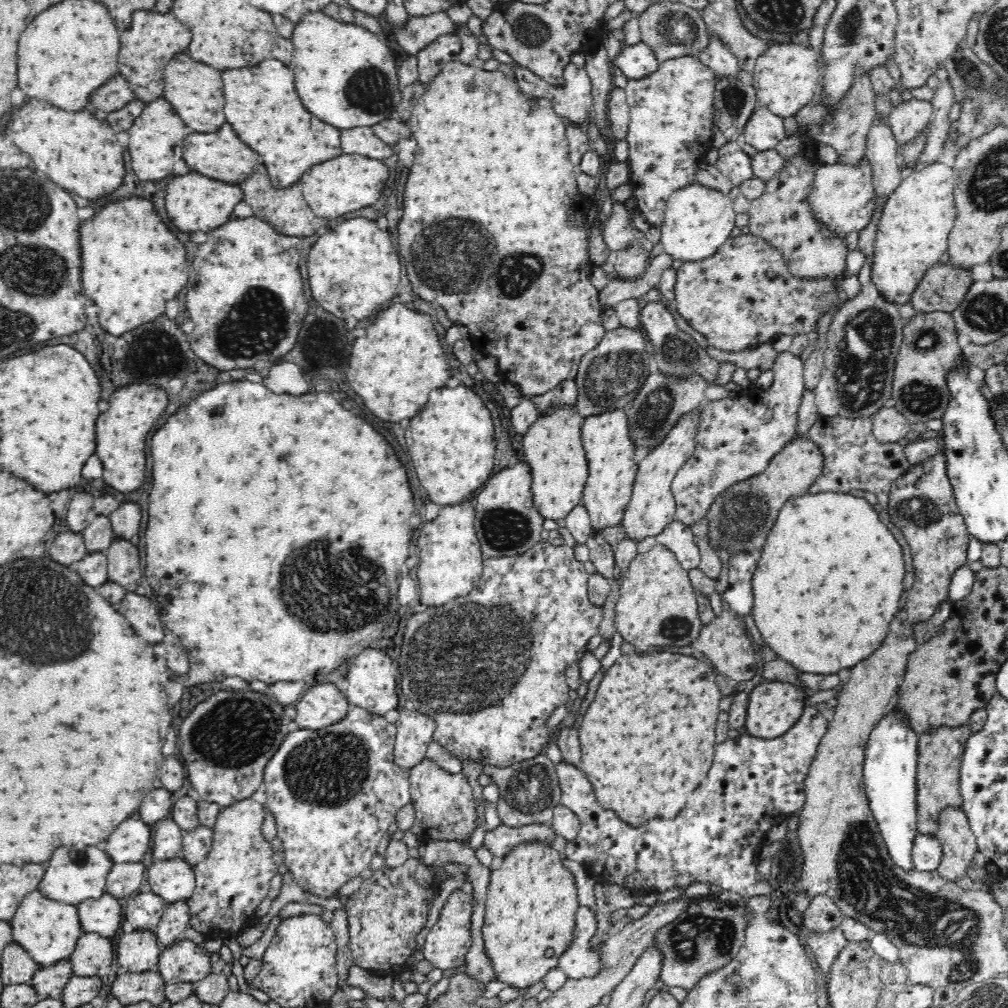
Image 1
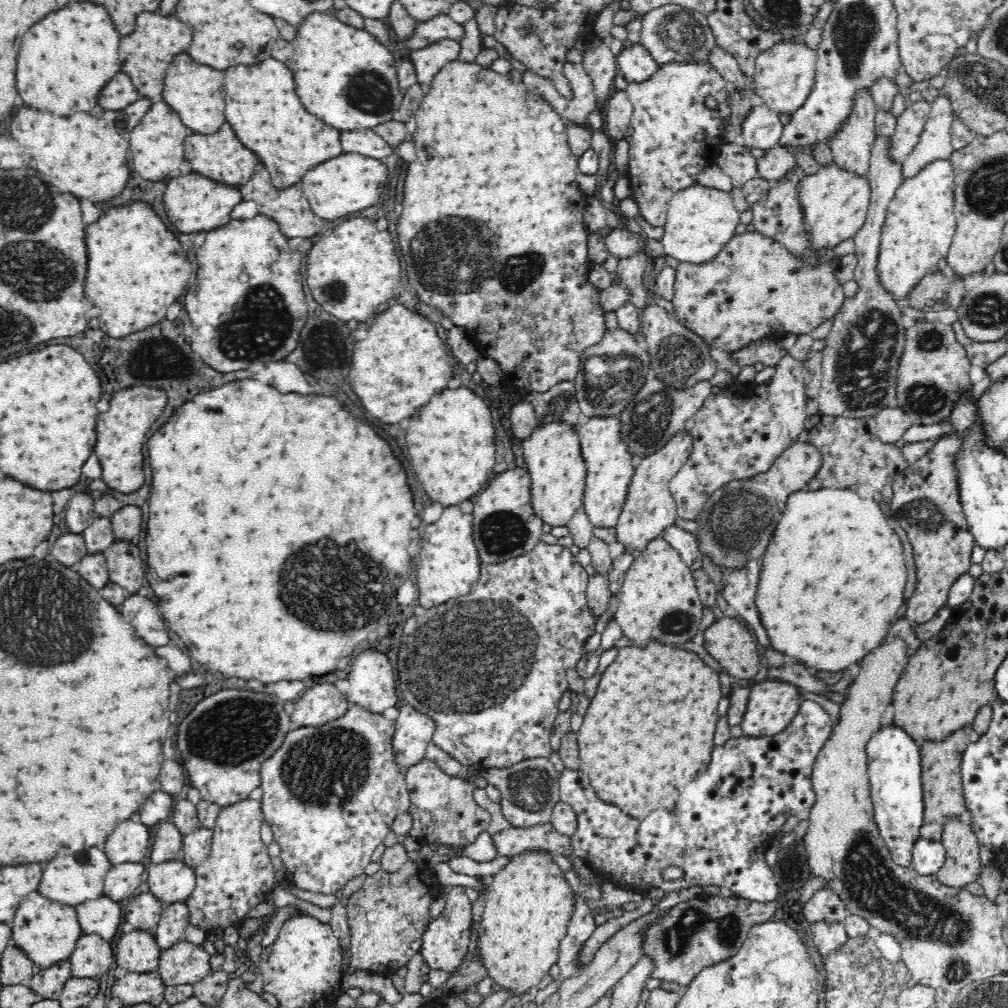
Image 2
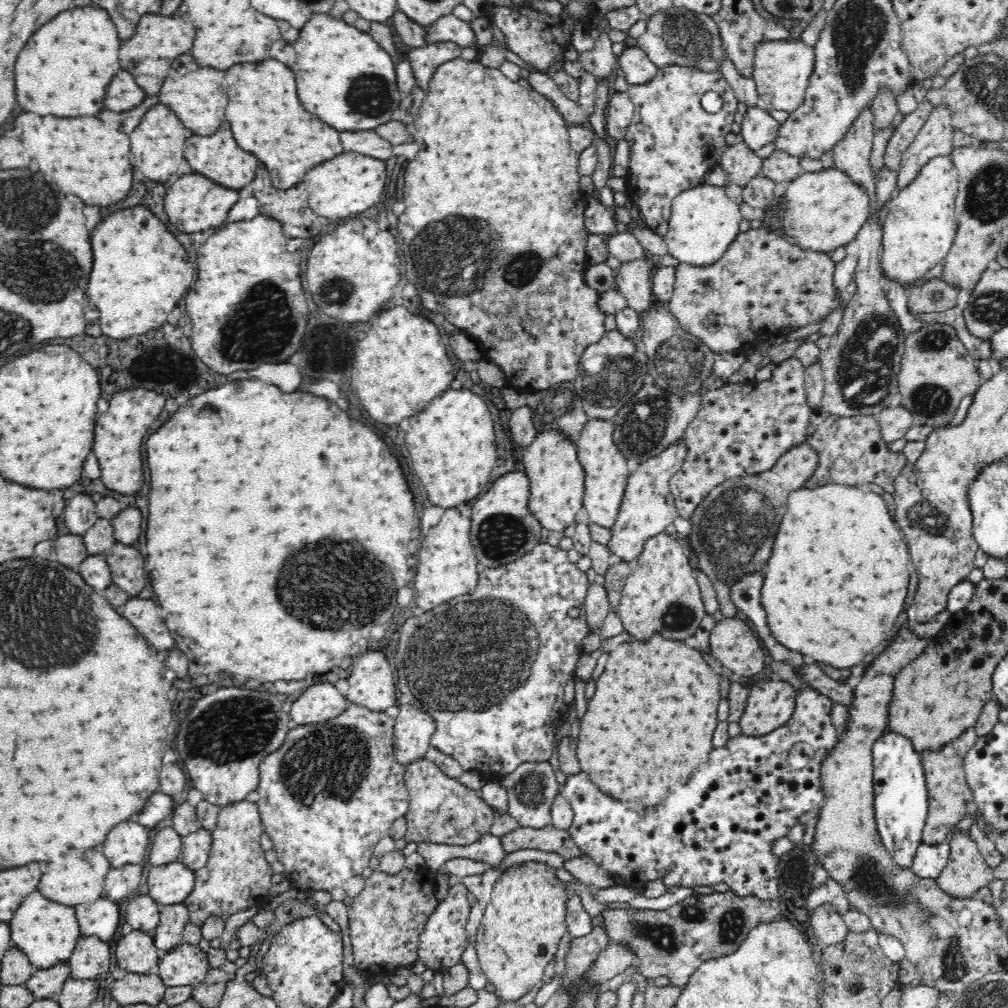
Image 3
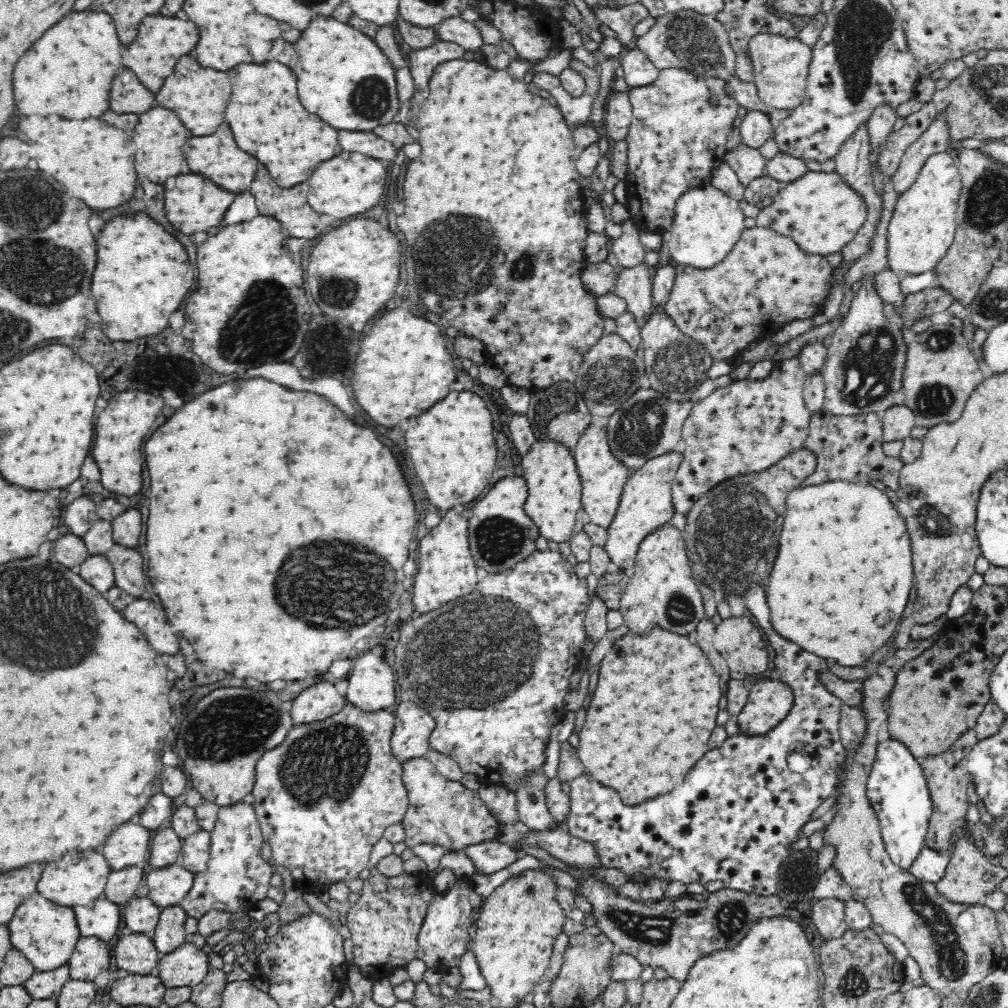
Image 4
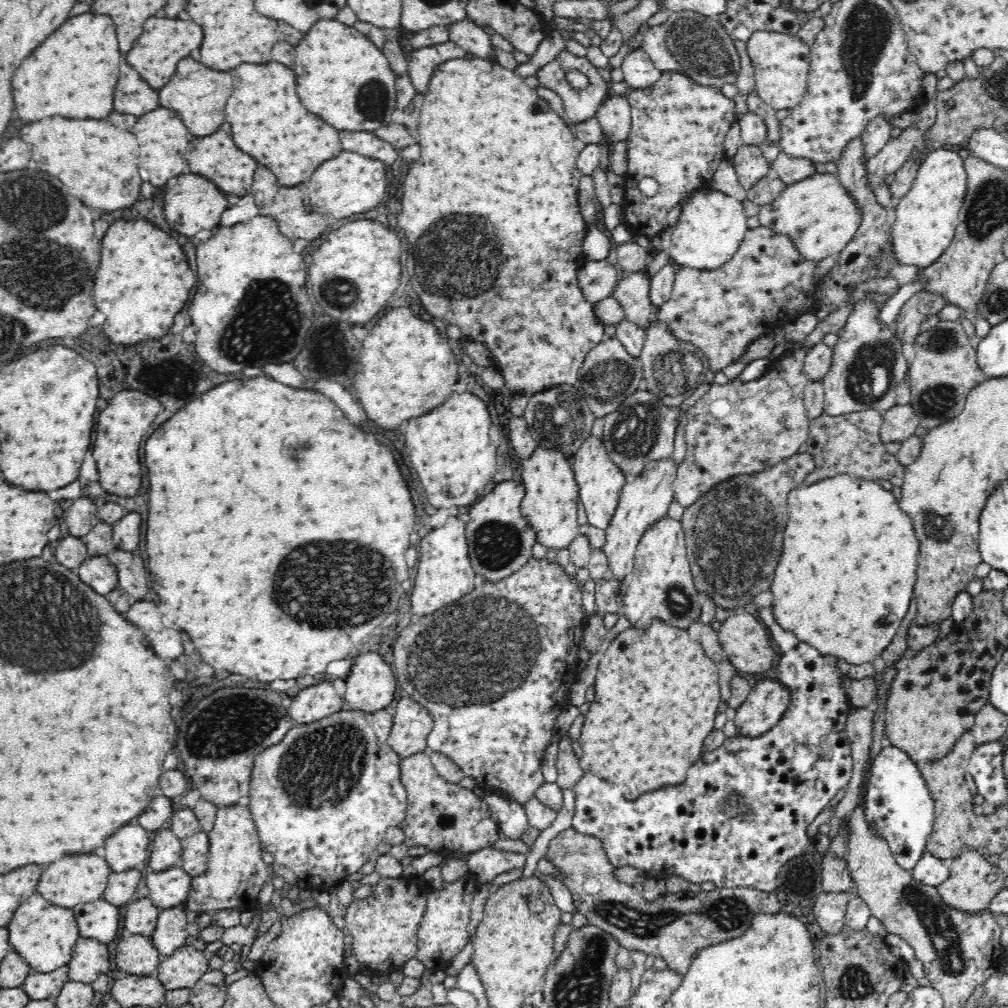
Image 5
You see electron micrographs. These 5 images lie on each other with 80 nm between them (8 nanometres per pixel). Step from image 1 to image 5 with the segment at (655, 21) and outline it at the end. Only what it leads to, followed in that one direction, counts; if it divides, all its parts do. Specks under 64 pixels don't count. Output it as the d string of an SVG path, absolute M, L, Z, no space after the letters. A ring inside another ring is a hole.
M697 12L671 13L665 23L648 30L641 48L656 68L683 74L700 86L722 88L724 84L736 83L740 74L740 55L728 31L717 18Z

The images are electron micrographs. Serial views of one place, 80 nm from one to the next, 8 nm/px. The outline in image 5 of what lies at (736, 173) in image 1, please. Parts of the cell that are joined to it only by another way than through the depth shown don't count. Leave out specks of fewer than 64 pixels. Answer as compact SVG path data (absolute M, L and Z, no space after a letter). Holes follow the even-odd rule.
M740 145L737 154L730 159L735 167L740 186L747 191L758 185L772 168L770 162L762 155L759 146Z

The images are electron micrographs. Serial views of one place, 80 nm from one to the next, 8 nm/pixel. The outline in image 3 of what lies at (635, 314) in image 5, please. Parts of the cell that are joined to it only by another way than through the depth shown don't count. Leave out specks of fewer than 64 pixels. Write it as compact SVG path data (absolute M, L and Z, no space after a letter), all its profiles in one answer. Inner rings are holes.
M646 257L626 262L616 270L616 290L625 296L627 306L639 316L648 312L656 303L653 296L651 275L655 263Z

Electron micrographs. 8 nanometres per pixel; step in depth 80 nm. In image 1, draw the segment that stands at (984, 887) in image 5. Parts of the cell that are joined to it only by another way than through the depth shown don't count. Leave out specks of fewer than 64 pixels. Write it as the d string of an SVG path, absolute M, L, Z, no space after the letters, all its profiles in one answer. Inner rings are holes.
M963 809L944 810L940 814L938 832L934 837L940 841L943 852L937 873L946 882L958 882L960 878L966 878L979 850L976 835Z

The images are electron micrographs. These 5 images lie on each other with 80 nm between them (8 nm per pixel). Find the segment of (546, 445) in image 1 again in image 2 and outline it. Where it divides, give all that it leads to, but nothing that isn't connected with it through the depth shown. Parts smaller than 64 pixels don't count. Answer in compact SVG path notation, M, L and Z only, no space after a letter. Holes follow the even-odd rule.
M565 422L536 428L530 438L522 442L524 462L531 478L531 505L535 515L548 526L567 525L580 508L583 508L585 478L587 475L580 450L577 428Z

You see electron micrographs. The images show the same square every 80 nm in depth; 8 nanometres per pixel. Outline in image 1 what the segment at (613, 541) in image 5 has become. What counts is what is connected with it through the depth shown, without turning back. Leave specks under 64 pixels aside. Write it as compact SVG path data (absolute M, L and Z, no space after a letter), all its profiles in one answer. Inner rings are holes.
M698 409L680 418L679 424L668 433L667 438L664 438L660 446L657 446L638 463L631 497L628 506L625 506L620 522L627 540L633 540L636 543L644 542L650 536L658 536L667 524L674 522L677 512L671 482L677 470L680 470L680 467L694 454L695 436L698 432L697 414Z

